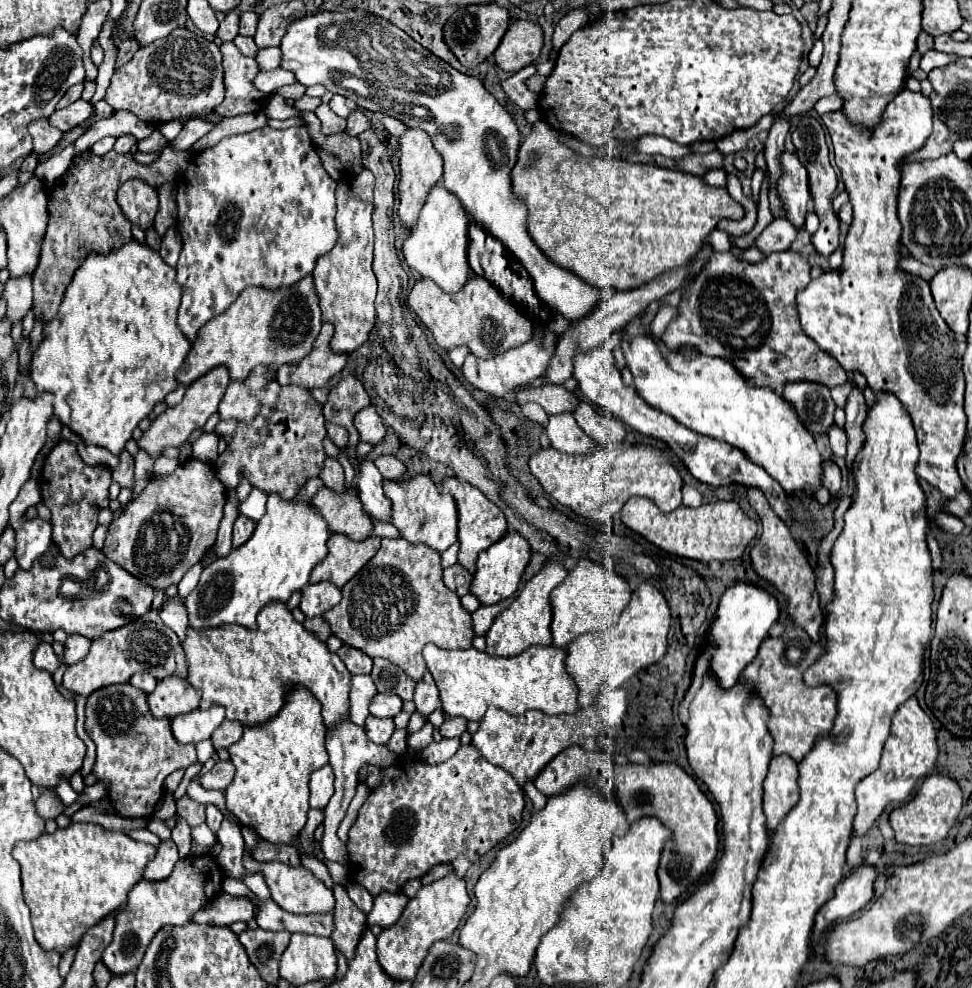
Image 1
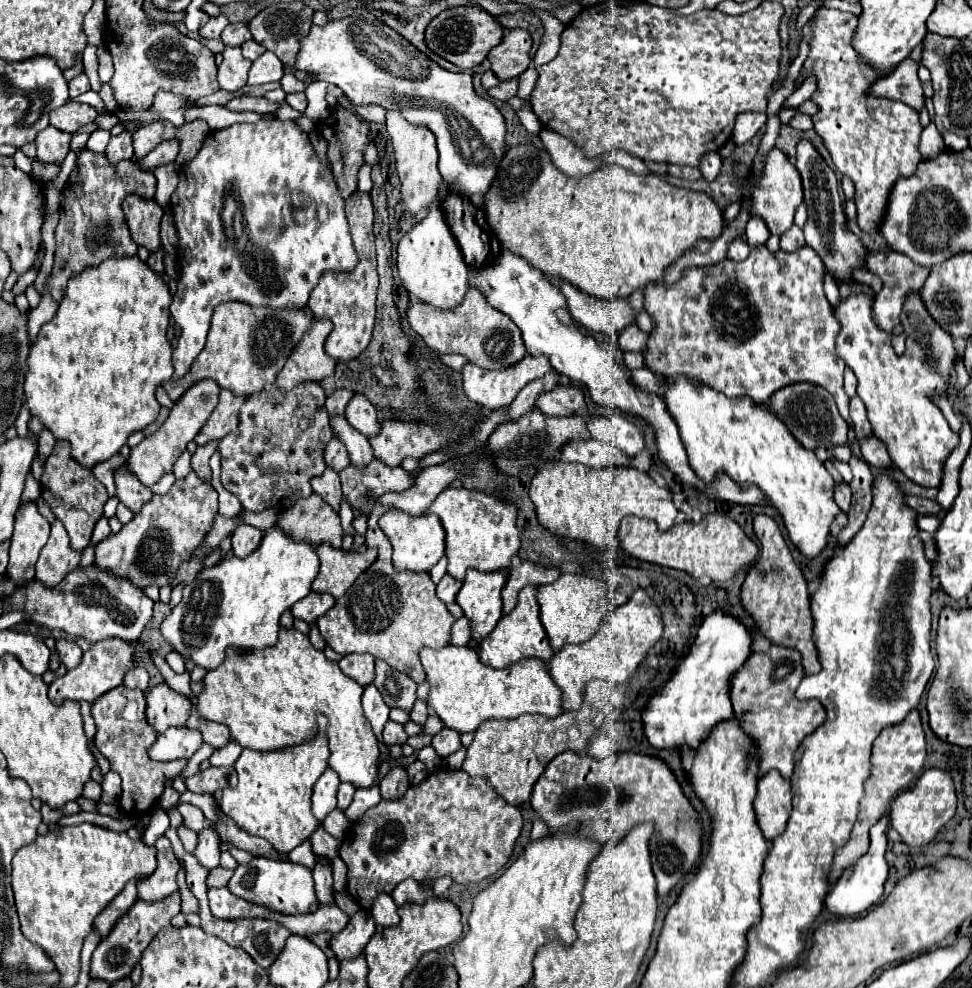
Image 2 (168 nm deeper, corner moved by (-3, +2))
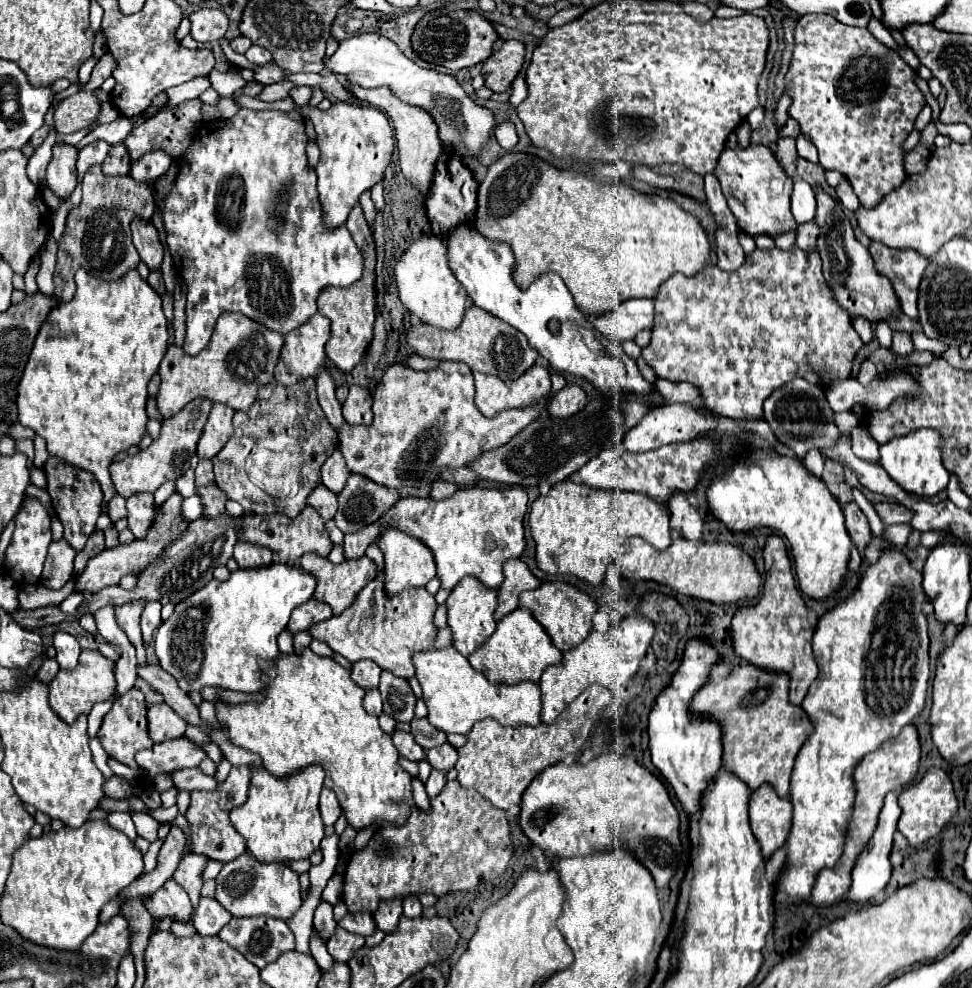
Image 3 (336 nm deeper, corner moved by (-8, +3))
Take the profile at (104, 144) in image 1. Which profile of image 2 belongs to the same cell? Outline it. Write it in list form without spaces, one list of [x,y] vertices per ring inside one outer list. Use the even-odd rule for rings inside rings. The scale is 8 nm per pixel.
[[[96,130],[96,132],[90,134],[90,140],[88,140],[86,148],[92,150],[92,152],[104,152],[108,140],[110,140],[110,132],[108,130]]]

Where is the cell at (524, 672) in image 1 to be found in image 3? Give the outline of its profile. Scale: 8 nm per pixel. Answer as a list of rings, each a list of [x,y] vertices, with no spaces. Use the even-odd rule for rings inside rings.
[[[455,647],[433,649],[425,653],[415,653],[413,663],[417,669],[417,679],[423,689],[423,701],[429,709],[427,719],[431,725],[445,733],[467,735],[471,727],[481,719],[497,719],[505,727],[515,725],[539,725],[541,723],[541,689],[535,681],[519,681],[515,685],[491,683],[479,671],[475,671]]]

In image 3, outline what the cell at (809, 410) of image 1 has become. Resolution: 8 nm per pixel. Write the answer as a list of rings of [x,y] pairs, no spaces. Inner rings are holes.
[[[791,381],[789,385],[775,389],[765,401],[765,419],[771,425],[775,437],[793,449],[799,459],[803,459],[809,449],[831,449],[837,445],[841,433],[833,421],[833,415],[835,413],[825,399],[825,391],[809,381]]]

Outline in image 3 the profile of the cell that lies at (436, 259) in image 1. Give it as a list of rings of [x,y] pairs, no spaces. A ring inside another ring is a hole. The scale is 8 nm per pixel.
[[[425,235],[409,245],[409,249],[403,251],[395,263],[395,281],[399,287],[399,299],[413,315],[419,317],[419,321],[439,329],[455,329],[463,321],[467,291],[449,267],[447,243],[443,239]]]

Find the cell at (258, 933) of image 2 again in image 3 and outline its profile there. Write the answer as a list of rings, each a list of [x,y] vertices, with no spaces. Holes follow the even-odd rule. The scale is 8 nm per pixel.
[[[237,917],[219,931],[219,939],[241,951],[259,969],[295,947],[289,925],[273,917]]]

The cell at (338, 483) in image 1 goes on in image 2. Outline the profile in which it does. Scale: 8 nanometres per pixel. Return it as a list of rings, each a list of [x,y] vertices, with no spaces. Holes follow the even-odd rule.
[[[326,468],[322,476],[312,478],[312,490],[324,498],[332,506],[332,510],[340,512],[340,500],[342,500],[342,488],[340,488],[340,478],[334,470]]]

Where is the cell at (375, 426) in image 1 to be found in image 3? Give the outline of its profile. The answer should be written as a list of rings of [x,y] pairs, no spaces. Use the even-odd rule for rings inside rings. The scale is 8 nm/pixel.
[[[353,385],[349,389],[349,397],[343,403],[343,417],[347,423],[353,425],[369,425],[373,421],[373,411],[371,411],[373,397],[369,389]]]

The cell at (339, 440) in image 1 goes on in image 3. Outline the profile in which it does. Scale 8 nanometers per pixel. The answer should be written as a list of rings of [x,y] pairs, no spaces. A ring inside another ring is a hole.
[[[335,449],[333,455],[329,455],[329,459],[321,467],[321,483],[327,485],[331,491],[341,493],[347,477],[349,477],[349,469],[345,465],[345,457],[339,453],[339,449]]]

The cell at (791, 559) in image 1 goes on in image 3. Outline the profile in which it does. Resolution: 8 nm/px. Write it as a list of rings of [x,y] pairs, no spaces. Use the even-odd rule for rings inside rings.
[[[779,535],[767,537],[763,559],[765,559],[763,591],[755,605],[737,607],[733,623],[731,623],[733,647],[735,647],[735,653],[741,659],[745,659],[745,663],[789,673],[791,675],[789,701],[801,705],[811,681],[817,679],[819,675],[819,667],[811,649],[813,627],[807,619],[807,605],[797,587],[797,581],[791,569],[791,559],[787,555],[787,547]]]

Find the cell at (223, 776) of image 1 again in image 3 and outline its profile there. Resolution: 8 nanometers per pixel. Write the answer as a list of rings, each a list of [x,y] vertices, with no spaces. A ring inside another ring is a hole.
[[[199,767],[193,769],[181,769],[181,771],[173,771],[173,781],[177,789],[185,789],[185,791],[213,791],[219,787],[219,781],[215,777],[209,777],[205,773],[201,773]]]

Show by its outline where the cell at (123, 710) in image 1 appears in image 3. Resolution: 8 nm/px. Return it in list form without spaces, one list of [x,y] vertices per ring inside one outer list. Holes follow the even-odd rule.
[[[129,689],[125,695],[119,695],[113,701],[109,713],[103,717],[103,723],[101,723],[97,737],[99,737],[103,749],[107,751],[109,757],[121,761],[123,765],[131,767],[133,771],[143,773],[143,769],[135,761],[135,755],[141,749],[149,749],[153,745],[153,741],[151,741],[149,731],[147,731],[147,703],[145,703],[145,697],[139,689]]]

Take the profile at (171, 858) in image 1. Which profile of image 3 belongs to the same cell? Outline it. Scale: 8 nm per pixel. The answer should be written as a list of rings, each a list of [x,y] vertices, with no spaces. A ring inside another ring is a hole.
[[[173,877],[161,889],[157,889],[145,899],[145,907],[155,919],[171,917],[175,921],[185,921],[185,917],[189,917],[191,913],[191,903],[187,893],[185,889],[181,889],[181,885],[177,885]]]

